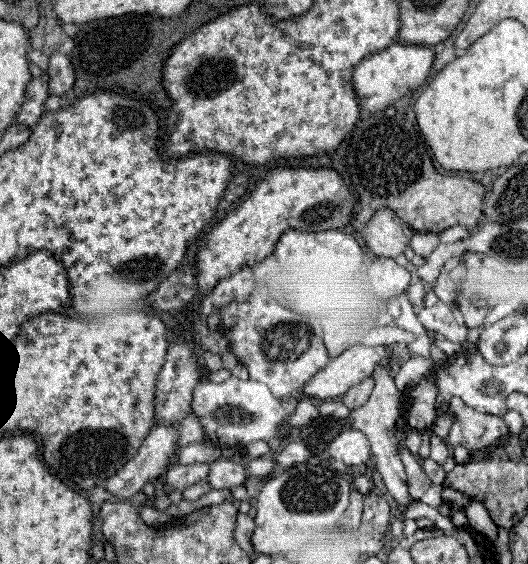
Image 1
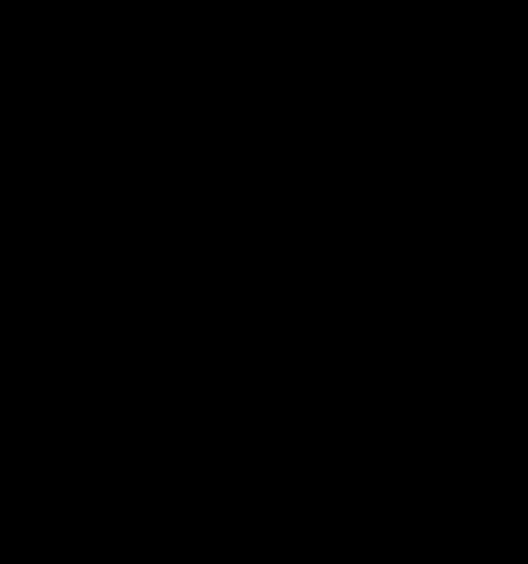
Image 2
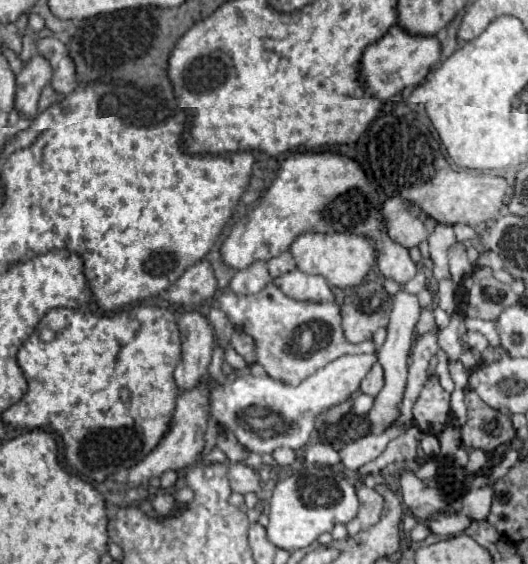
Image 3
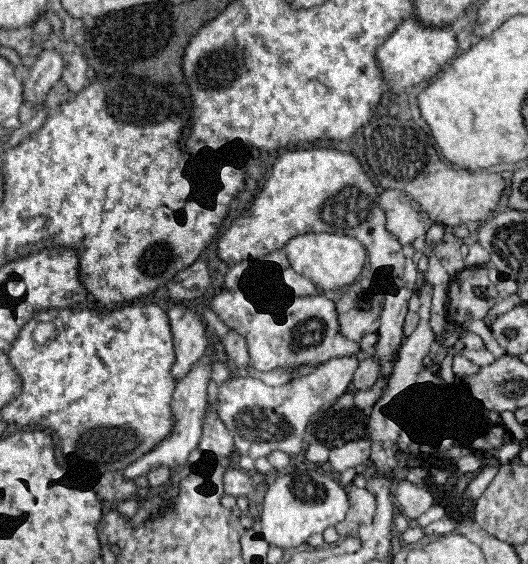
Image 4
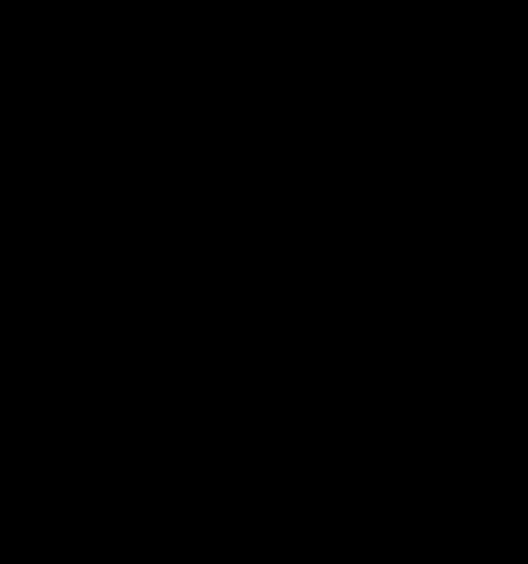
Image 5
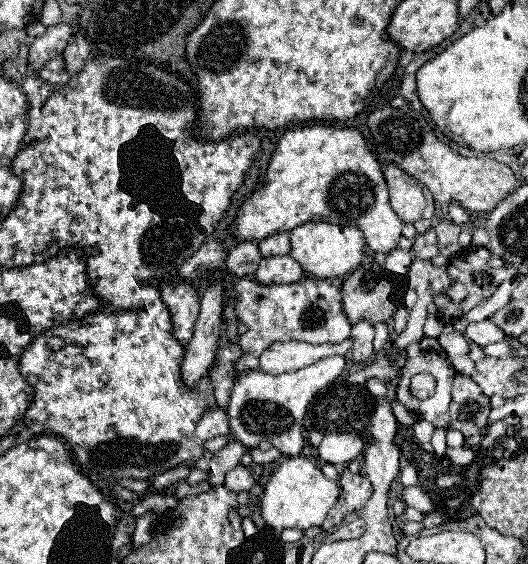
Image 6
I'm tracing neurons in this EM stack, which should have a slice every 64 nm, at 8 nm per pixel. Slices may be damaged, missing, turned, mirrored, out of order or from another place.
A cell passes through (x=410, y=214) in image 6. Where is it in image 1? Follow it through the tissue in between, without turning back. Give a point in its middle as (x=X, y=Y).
(x=385, y=235)

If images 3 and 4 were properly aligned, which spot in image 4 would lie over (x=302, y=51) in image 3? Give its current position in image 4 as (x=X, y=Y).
(x=311, y=51)

